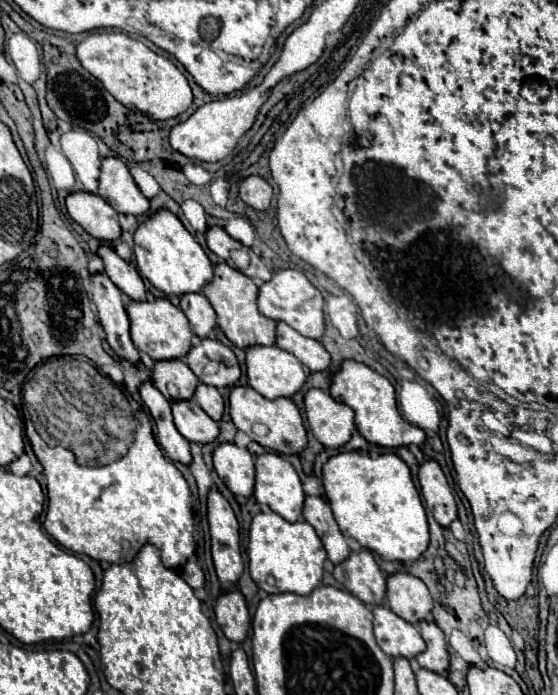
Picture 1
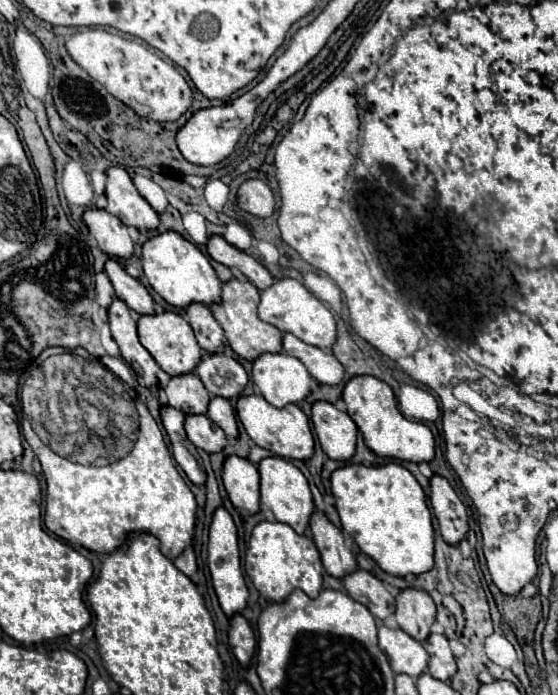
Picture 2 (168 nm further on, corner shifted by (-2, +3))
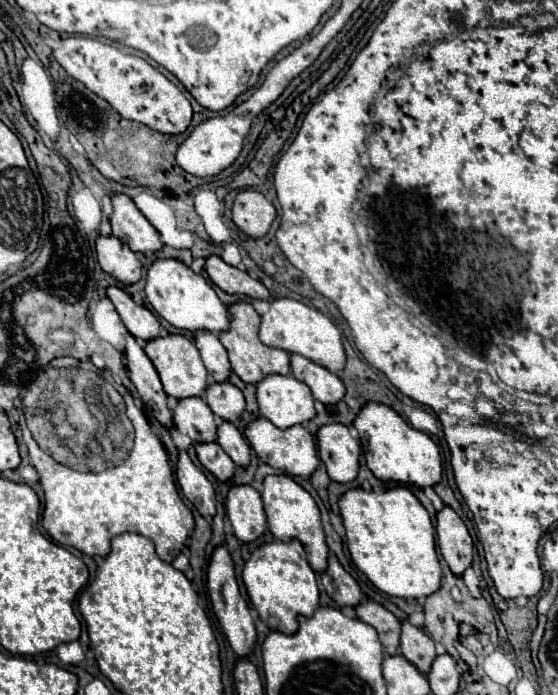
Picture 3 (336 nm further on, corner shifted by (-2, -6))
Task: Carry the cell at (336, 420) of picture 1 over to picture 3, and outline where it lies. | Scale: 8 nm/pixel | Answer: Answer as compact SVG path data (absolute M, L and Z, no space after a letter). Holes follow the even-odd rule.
M324 424L318 428L318 454L330 480L352 482L358 474L360 444L344 424Z

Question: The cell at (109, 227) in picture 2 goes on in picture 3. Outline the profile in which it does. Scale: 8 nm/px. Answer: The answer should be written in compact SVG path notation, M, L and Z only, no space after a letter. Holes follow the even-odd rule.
M98 236L96 240L98 264L104 272L118 278L122 284L138 282L142 276L142 264L128 244L120 242L116 236Z

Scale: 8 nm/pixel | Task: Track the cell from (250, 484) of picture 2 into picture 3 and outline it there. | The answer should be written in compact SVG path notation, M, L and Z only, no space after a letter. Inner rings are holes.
M250 484L230 486L226 498L226 514L240 542L256 540L266 528L266 514L262 508L260 492Z

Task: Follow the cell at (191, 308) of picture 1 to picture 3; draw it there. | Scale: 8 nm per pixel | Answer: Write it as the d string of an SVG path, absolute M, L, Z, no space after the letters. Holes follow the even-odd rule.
M200 330L200 332L194 334L194 344L200 350L200 356L204 360L204 366L208 370L208 374L212 376L210 380L214 380L214 382L228 380L228 376L230 376L230 360L228 360L226 348L218 340L218 336L214 332Z

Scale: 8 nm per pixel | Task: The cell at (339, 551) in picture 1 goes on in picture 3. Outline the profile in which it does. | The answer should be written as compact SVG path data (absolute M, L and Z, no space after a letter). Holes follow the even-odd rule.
M334 554L328 556L328 568L320 574L320 582L326 594L340 606L354 606L362 600L362 590L358 582L342 568Z

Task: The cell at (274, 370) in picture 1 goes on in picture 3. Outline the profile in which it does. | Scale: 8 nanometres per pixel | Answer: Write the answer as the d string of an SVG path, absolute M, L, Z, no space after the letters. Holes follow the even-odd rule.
M268 374L256 382L256 398L260 414L282 430L316 416L312 390L290 374Z

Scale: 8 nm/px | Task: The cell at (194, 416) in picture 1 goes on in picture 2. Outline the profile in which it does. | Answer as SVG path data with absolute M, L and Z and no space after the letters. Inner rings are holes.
M186 415L184 425L186 425L188 439L198 449L204 449L206 453L220 453L228 443L224 431L206 415Z

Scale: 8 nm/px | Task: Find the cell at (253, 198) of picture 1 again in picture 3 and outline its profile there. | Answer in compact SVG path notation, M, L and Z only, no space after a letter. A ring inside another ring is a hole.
M240 190L232 204L234 224L248 236L264 236L276 218L276 208L256 190Z

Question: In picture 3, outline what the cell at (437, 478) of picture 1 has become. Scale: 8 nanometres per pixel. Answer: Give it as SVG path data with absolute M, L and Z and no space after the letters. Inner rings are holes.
M444 506L436 514L436 532L442 558L456 576L462 576L474 554L474 544L466 524L450 506Z

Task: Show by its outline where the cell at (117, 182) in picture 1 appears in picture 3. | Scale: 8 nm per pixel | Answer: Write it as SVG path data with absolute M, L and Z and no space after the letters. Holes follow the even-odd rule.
M122 192L112 194L112 234L128 244L134 252L156 252L162 248L158 230L138 210L134 200Z

